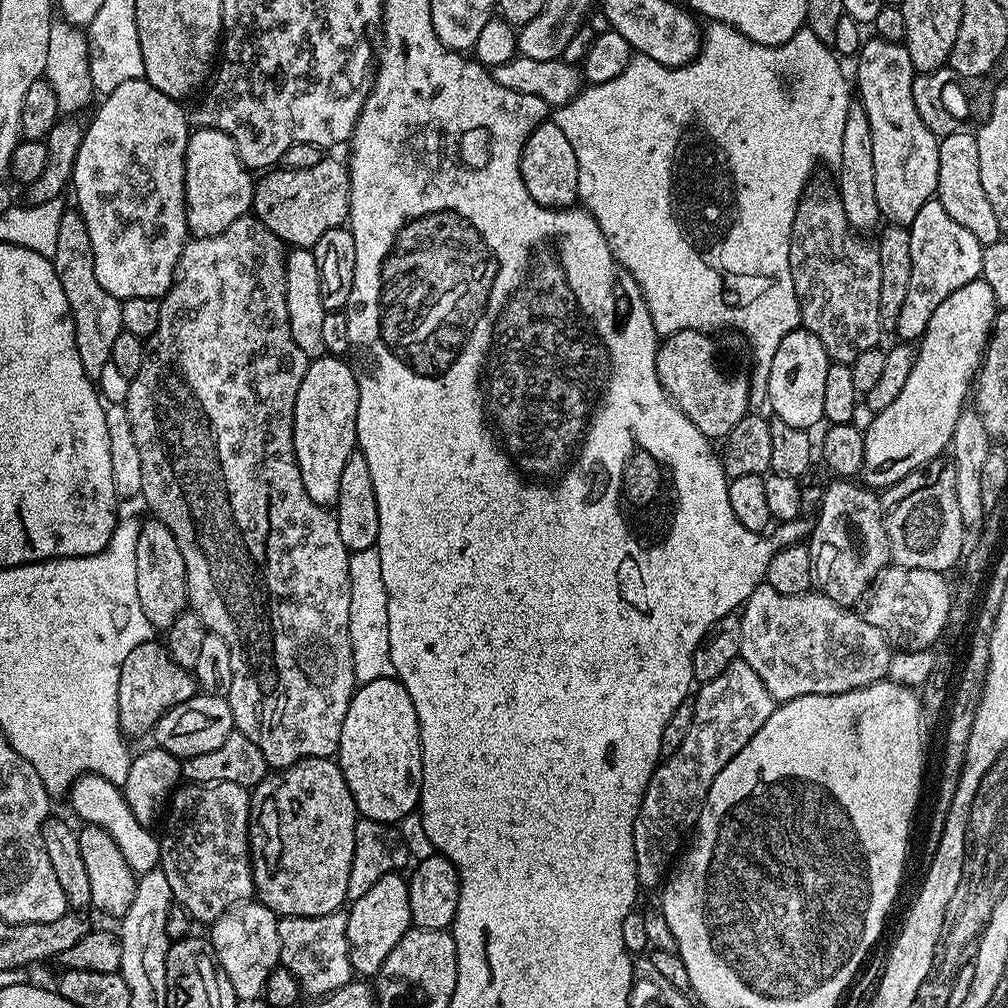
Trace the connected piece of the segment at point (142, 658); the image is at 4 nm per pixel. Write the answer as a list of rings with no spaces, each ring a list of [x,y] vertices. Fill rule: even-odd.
[[[153,638],[142,642],[122,662],[122,670],[118,674],[118,722],[120,731],[125,737],[144,736],[155,729],[158,718],[166,714],[174,706],[186,702],[197,695],[198,689],[193,673],[187,668],[178,666],[174,658],[170,658],[167,648],[159,639]]]

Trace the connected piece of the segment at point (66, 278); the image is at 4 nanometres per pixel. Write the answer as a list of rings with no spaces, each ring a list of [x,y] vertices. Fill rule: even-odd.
[[[65,210],[62,214],[58,222],[58,250],[54,250],[50,259],[58,274],[58,282],[62,282],[66,302],[70,302],[76,349],[78,358],[82,358],[84,373],[98,378],[102,374],[102,366],[112,363],[110,350],[114,350],[118,334],[124,331],[122,301],[114,298],[114,294],[106,294],[106,290],[98,286],[98,278],[94,275],[94,246],[90,246],[90,230],[86,230],[80,211]]]

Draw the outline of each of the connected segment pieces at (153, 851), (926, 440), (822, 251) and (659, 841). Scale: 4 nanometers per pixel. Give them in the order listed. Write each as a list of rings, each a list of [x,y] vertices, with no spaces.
[[[86,774],[80,776],[69,788],[69,798],[75,814],[84,820],[82,821],[83,823],[98,825],[106,829],[107,833],[114,838],[115,845],[118,846],[133,872],[144,875],[150,870],[159,867],[159,839],[155,834],[153,836],[152,833],[154,832],[149,827],[142,826],[136,820],[119,785],[106,781],[100,775]]]
[[[983,278],[966,282],[966,286],[962,286],[962,290],[954,290],[954,294],[950,294],[950,298],[946,298],[946,302],[942,302],[942,306],[938,306],[938,310],[934,310],[934,314],[930,314],[930,322],[926,326],[924,335],[918,341],[916,348],[916,361],[910,370],[910,376],[906,378],[906,384],[902,386],[902,390],[898,394],[898,398],[894,398],[894,402],[890,402],[890,406],[886,406],[886,410],[875,413],[873,420],[870,422],[868,429],[864,430],[864,466],[862,469],[862,480],[867,487],[873,490],[883,490],[889,488],[892,484],[897,484],[902,478],[906,478],[906,474],[917,471],[929,464],[931,460],[937,459],[941,454],[940,451],[947,449],[952,443],[952,435],[954,434],[955,423],[961,412],[965,409],[966,403],[964,399],[969,399],[970,383],[979,373],[981,363],[984,358],[984,350],[988,346],[988,338],[992,334],[992,323],[996,320],[998,305],[994,298],[994,292],[990,290],[990,286]]]
[[[820,184],[805,191],[794,214],[790,234],[792,281],[800,307],[800,322],[822,342],[829,361],[851,365],[858,354],[881,343],[878,290],[882,270],[876,244],[867,244],[848,227],[839,191]]]
[[[739,658],[732,660],[730,666],[726,666],[726,670],[718,674],[718,678],[705,680],[695,689],[692,700],[694,718],[690,722],[690,730],[686,730],[682,746],[678,746],[674,754],[663,757],[657,764],[646,786],[642,806],[634,818],[634,858],[636,877],[641,889],[652,888],[656,883],[657,887],[669,875],[674,861],[681,855],[686,837],[695,829],[702,814],[702,806],[706,802],[706,794],[710,794],[710,786],[714,786],[714,778],[718,778],[718,774],[722,774],[722,766],[726,766],[726,762],[730,762],[730,758],[734,758],[734,754],[738,754],[738,750],[742,750],[742,746],[746,746],[746,742],[750,742],[750,738],[754,738],[754,734],[758,734],[758,730],[766,726],[766,718],[770,718],[776,707],[778,701],[772,697],[770,690],[766,690],[762,678],[758,678],[758,674],[750,670],[748,663]]]

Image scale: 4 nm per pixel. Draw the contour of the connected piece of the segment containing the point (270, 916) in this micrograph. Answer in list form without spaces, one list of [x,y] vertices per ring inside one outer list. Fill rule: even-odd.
[[[245,902],[231,908],[224,916],[219,916],[215,924],[211,925],[210,943],[212,954],[216,957],[219,971],[226,981],[227,987],[240,1000],[256,1000],[264,996],[264,988],[268,984],[270,974],[280,964],[280,939],[278,938],[278,917],[267,906],[259,902]]]

